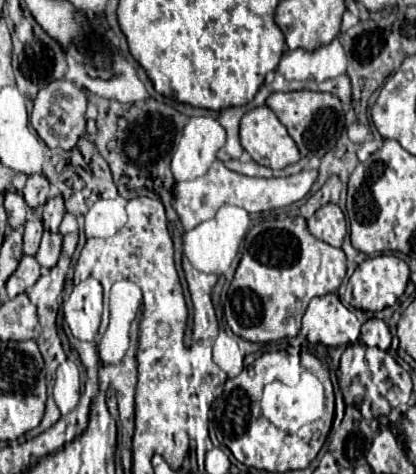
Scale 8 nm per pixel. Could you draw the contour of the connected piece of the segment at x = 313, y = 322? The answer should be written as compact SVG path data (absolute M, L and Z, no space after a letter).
M329 293L323 297L311 299L311 303L303 315L301 333L307 337L309 343L323 343L327 347L339 347L339 345L357 343L359 341L359 329L361 329L359 319L339 301L339 297L335 293Z

